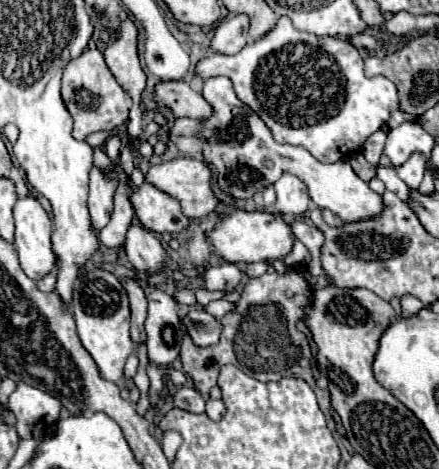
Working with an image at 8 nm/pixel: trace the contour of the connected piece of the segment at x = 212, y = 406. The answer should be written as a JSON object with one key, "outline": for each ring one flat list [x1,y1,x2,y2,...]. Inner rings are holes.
{"outline":[[209,400,209,402,207,402,207,416,209,416,211,420,219,422,219,420,223,418,223,414,225,414,225,406,223,406,221,400]]}

